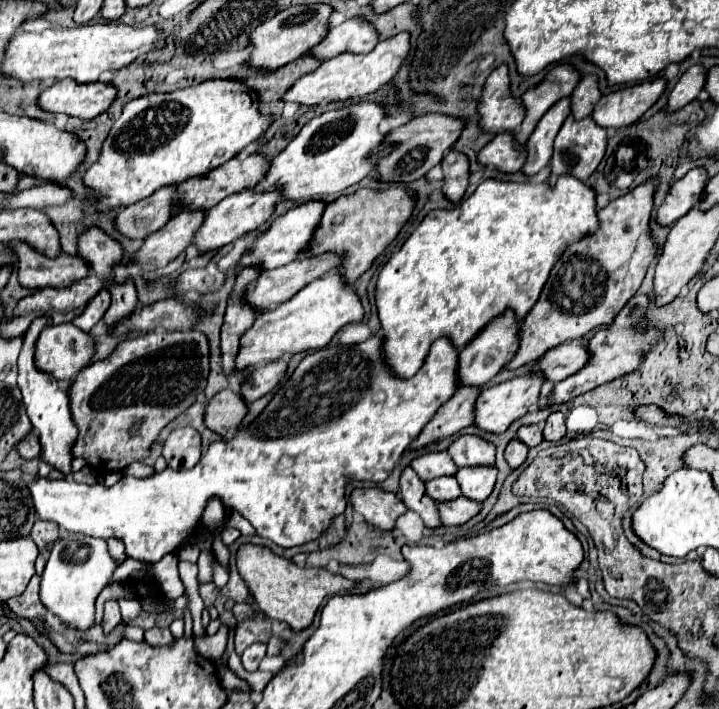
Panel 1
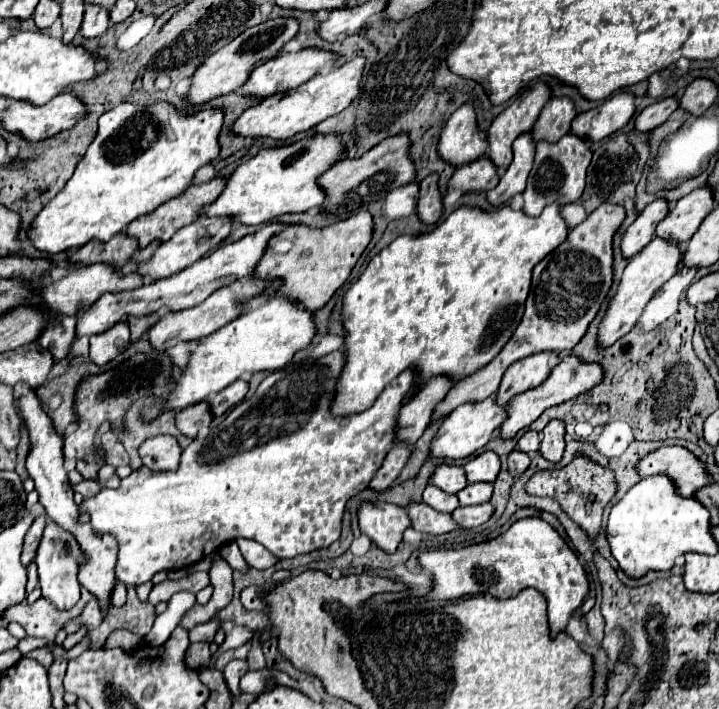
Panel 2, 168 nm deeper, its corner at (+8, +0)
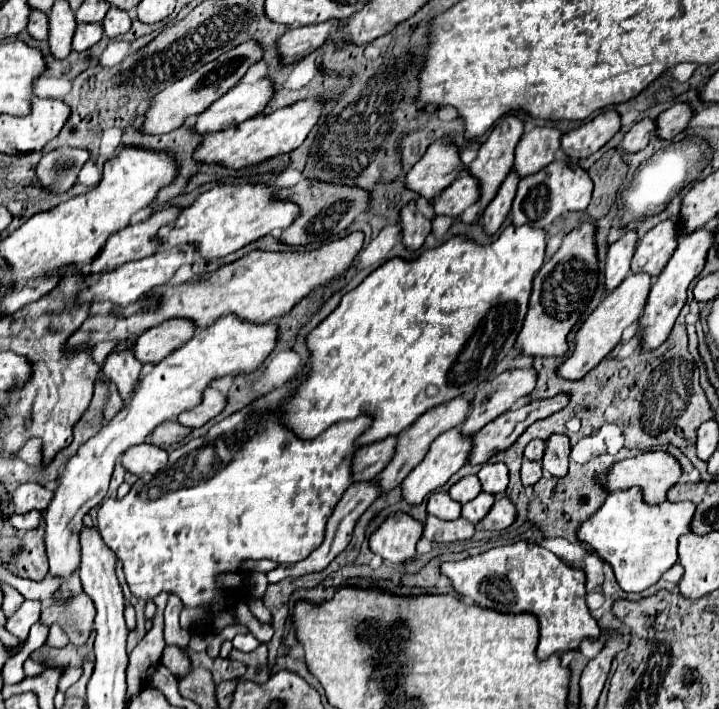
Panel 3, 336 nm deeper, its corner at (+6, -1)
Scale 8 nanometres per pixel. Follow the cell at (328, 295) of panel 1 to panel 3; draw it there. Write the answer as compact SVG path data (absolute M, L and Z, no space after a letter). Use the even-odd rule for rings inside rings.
M226 315L216 319L210 327L198 329L190 341L172 351L152 369L152 373L144 377L140 389L126 403L126 407L112 421L102 425L102 429L78 449L78 453L66 463L64 473L60 475L58 489L54 491L54 497L44 511L50 575L64 579L80 567L78 535L82 519L104 499L114 471L114 463L118 461L122 451L144 443L154 427L164 421L176 419L182 411L194 407L194 403L198 403L202 391L210 385L212 379L256 371L256 367L262 365L262 361L274 349L276 335L278 327L274 323L254 325L240 321L236 315Z

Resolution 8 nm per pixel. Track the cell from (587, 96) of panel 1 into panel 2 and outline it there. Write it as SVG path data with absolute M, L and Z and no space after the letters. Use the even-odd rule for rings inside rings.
M556 96L552 98L540 118L536 120L532 132L536 140L548 140L548 142L556 142L560 140L564 134L570 132L570 124L576 118L576 106L574 100L568 96Z

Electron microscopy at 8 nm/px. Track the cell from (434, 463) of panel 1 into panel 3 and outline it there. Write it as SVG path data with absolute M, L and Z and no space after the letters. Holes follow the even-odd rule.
M468 475L464 479L460 479L456 485L452 485L450 489L450 497L458 503L468 503L472 501L474 497L478 497L478 493L482 491L482 485L480 485L480 479L476 475Z

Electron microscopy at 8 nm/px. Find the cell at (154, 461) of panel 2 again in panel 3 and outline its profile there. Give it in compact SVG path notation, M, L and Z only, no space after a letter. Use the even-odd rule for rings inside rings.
M148 443L132 447L122 455L124 469L136 477L160 471L162 467L166 467L166 461L168 461L168 453Z

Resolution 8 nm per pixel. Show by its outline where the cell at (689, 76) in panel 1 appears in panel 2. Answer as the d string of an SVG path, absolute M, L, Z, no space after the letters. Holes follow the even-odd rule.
M674 94L674 96L666 96L662 100L646 106L636 118L636 130L648 132L648 130L658 128L660 124L664 124L668 120L668 116L678 108L678 104L680 104L680 98L678 98L678 94Z

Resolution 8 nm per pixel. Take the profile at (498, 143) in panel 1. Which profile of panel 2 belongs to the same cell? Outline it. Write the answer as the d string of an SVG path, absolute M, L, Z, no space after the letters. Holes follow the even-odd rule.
M482 156L476 162L468 162L464 166L460 166L454 176L448 182L448 190L492 190L496 184L500 182L500 170L498 166Z

